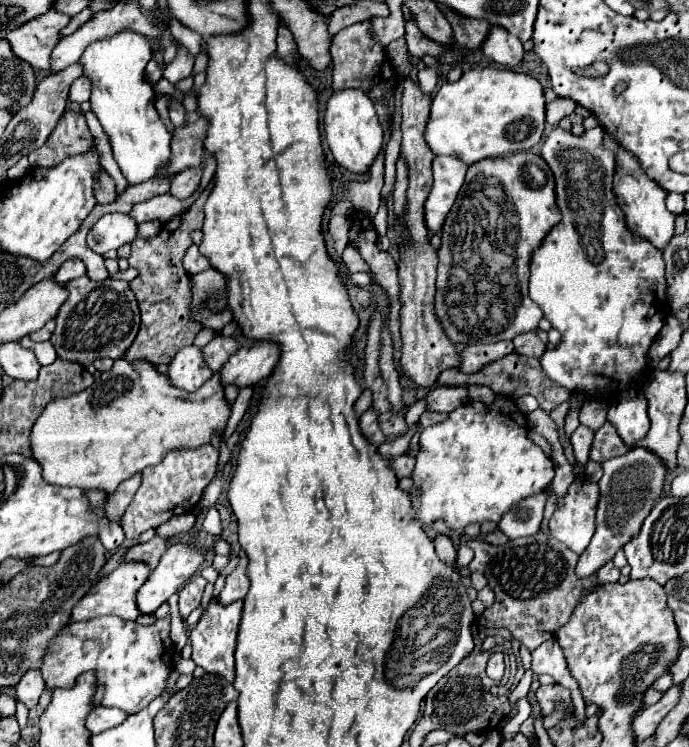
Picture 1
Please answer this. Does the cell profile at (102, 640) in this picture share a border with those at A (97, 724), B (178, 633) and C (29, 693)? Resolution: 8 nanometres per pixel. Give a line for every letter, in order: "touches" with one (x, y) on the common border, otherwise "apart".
A: touches (115, 708)
B: touches (169, 633)
C: touches (42, 677)

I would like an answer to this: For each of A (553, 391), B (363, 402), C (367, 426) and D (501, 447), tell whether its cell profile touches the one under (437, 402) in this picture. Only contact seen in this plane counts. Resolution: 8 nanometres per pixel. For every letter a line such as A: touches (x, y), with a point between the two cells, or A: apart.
A: touches (449, 386)
B: apart
C: apart
D: touches (458, 407)

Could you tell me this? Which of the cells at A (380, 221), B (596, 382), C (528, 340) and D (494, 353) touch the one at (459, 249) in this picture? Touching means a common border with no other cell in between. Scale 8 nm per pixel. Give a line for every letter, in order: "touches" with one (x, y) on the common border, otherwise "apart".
A: apart
B: touches (544, 236)
C: touches (523, 333)
D: touches (486, 343)

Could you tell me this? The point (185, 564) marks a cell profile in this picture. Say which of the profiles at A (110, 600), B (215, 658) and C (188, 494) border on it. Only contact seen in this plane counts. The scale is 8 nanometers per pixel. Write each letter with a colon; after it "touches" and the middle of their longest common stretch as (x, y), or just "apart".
A: touches (136, 592)
B: apart
C: apart

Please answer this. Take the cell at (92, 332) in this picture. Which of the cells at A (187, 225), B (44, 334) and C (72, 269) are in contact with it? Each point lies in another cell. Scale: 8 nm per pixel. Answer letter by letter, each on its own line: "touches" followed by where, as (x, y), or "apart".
A: touches (139, 316)
B: touches (54, 329)
C: touches (74, 278)

